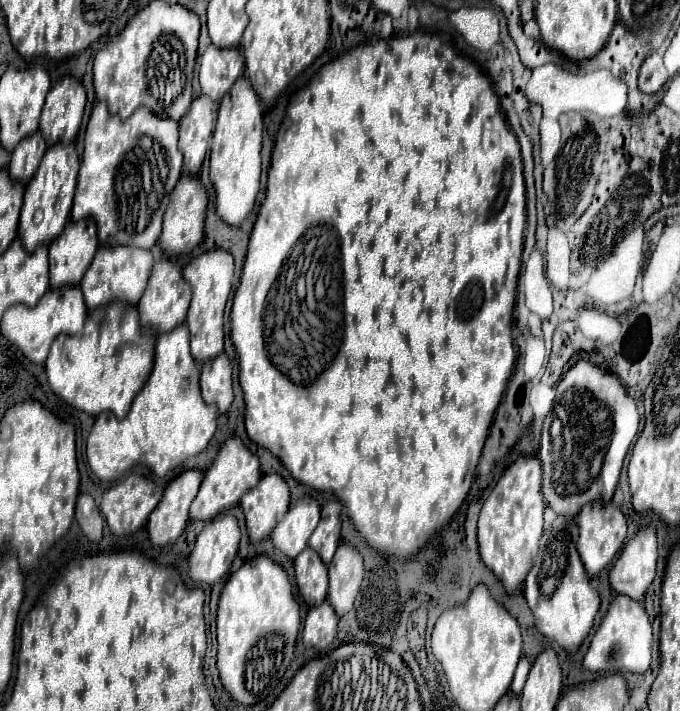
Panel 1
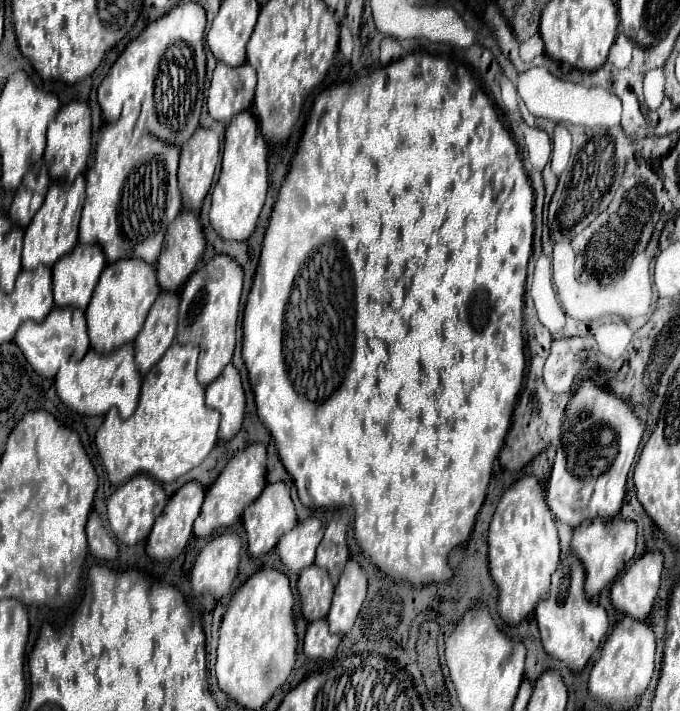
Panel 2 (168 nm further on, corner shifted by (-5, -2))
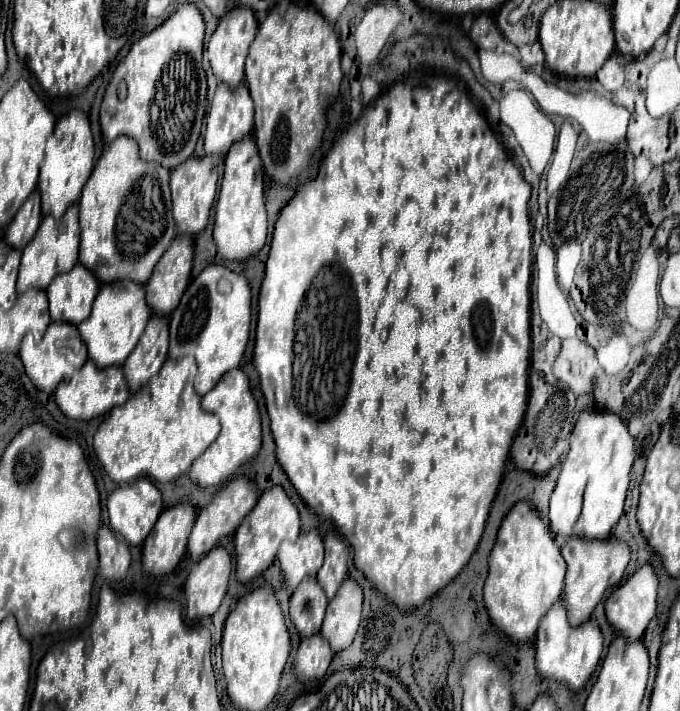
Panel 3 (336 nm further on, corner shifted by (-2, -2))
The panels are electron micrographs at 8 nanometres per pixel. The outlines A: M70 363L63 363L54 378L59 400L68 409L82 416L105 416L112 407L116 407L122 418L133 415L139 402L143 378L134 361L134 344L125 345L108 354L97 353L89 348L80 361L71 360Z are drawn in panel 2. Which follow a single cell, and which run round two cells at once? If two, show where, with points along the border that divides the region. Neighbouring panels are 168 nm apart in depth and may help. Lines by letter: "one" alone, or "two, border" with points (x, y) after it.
A: one

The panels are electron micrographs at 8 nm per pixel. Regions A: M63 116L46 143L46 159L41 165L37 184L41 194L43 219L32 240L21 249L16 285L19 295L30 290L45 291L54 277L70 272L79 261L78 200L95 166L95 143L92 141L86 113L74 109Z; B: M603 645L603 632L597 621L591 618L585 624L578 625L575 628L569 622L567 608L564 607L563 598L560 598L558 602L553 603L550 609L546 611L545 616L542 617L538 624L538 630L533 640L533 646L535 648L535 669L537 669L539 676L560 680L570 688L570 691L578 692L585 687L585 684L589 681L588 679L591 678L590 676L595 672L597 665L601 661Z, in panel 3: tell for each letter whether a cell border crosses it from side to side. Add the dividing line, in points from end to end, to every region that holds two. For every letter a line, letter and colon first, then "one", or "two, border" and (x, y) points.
A: two, border (77, 202), (75, 201), (58, 217), (54, 217), (51, 214), (43, 216)
B: one

